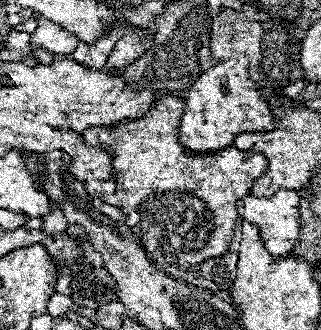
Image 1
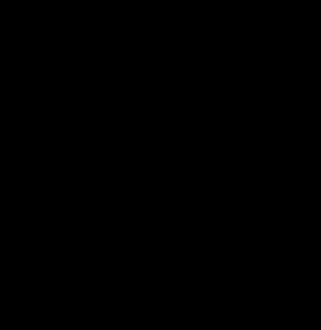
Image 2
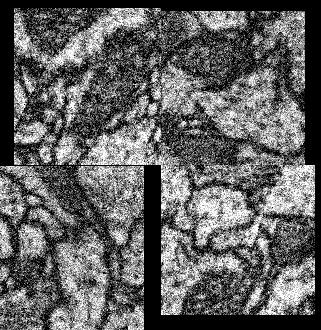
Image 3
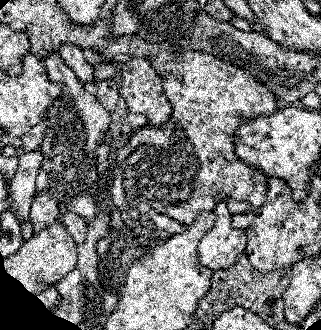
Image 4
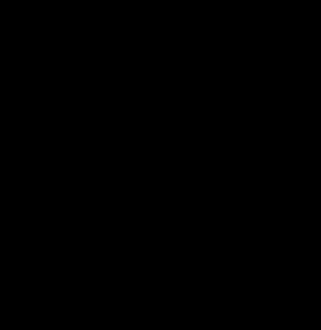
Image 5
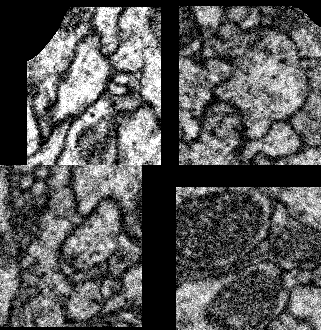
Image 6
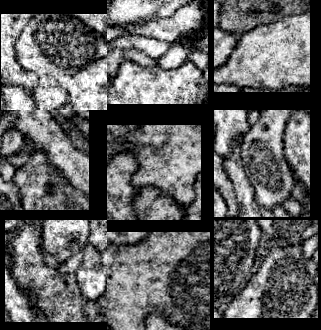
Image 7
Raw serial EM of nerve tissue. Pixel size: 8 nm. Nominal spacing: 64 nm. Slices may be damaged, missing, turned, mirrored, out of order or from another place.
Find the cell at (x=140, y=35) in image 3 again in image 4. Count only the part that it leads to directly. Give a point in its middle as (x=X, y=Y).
(x=78, y=126)

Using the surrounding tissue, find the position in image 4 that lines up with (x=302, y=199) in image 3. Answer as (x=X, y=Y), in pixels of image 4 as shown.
(x=162, y=271)

